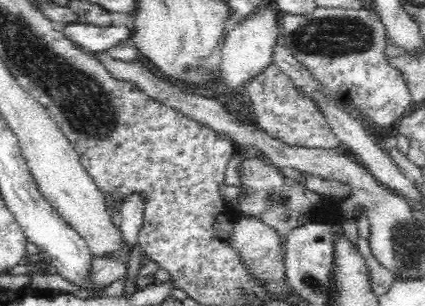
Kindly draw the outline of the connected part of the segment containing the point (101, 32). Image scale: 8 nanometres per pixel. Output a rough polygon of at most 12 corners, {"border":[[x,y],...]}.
{"border":[[62,26],[82,51],[96,54],[131,41],[129,26]]}

